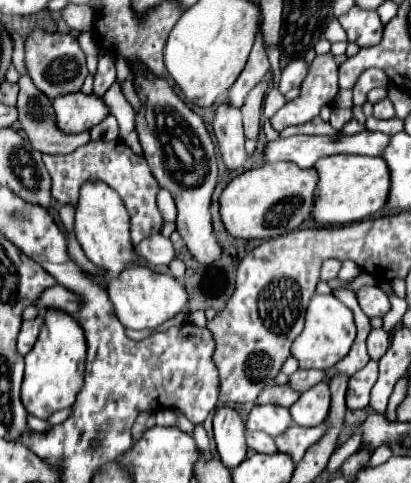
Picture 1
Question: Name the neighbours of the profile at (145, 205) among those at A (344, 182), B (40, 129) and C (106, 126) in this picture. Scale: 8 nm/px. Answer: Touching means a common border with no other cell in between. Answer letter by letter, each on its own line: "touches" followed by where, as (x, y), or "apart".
A: apart
B: touches (68, 152)
C: touches (104, 140)

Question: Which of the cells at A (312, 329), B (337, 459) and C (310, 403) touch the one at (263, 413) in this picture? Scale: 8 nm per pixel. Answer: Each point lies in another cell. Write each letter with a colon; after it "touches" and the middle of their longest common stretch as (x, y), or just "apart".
A: apart
B: apart
C: touches (291, 415)

